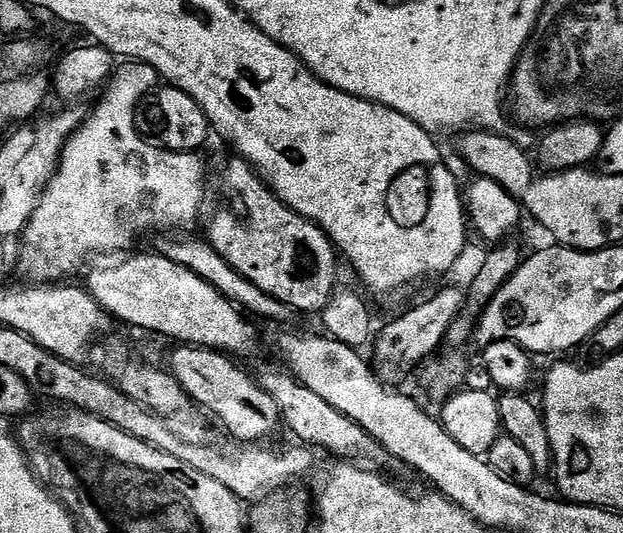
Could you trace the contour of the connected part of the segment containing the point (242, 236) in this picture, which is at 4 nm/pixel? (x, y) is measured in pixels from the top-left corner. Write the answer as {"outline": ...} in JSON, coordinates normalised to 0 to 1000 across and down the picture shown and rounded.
{"outline":[[[350,296],[343,311],[350,321],[345,326],[342,321],[334,334],[334,379],[335,385],[337,379],[343,385],[337,394],[337,460],[347,465],[347,473],[353,473],[353,480],[360,480],[360,488],[366,488],[366,495],[372,495],[372,503],[379,503],[379,510],[385,510],[385,518],[404,525],[404,533],[430,548],[430,555],[443,555],[443,563],[462,570],[467,583],[515,585],[544,535],[546,484],[530,445],[506,417],[494,415],[488,405],[469,398],[469,390],[457,386],[390,296]]]}

